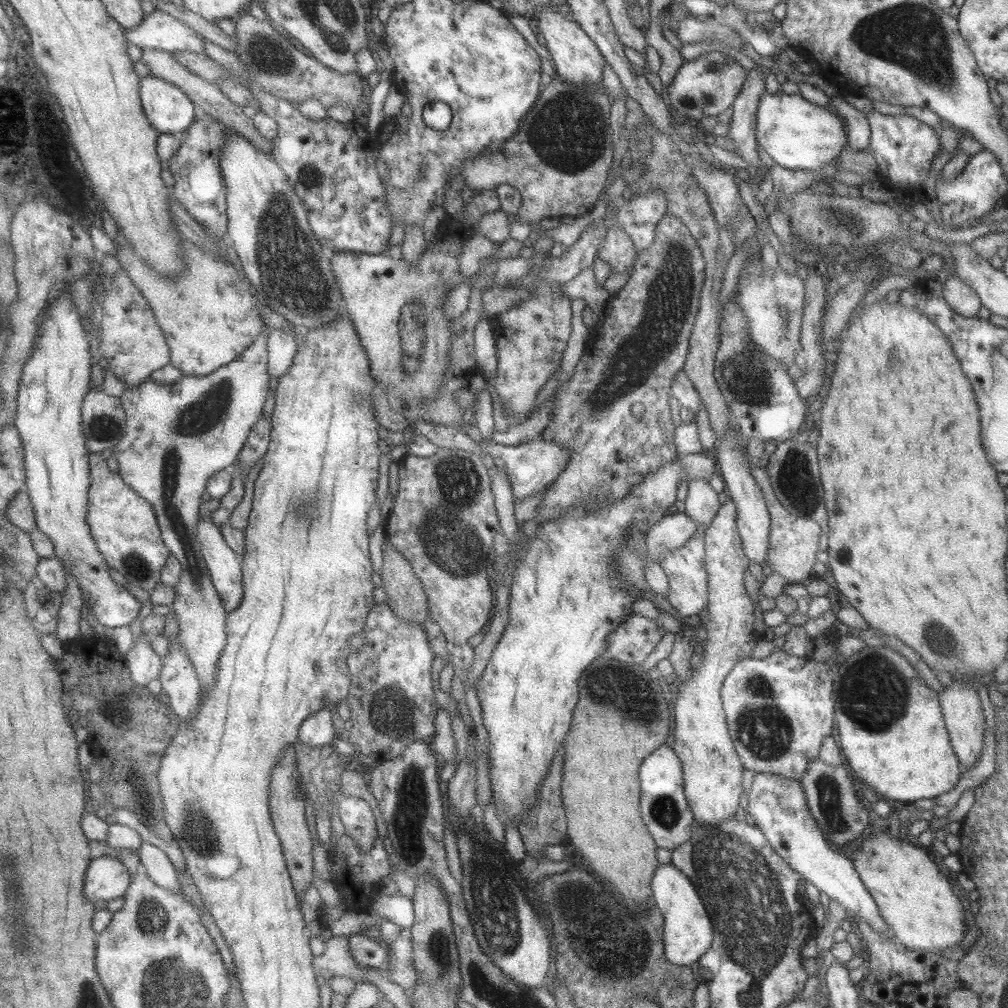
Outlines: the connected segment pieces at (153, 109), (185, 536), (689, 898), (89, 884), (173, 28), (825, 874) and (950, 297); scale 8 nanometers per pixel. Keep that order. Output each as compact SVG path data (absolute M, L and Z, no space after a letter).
M150 74L142 78L141 93L147 118L159 132L181 134L196 121L196 104L175 83Z
M260 334L259 338L254 342L253 346L250 346L245 352L242 352L241 356L237 360L226 364L222 369L218 369L214 374L207 377L195 377L194 375L189 377L183 377L178 382L172 383L171 385L158 384L152 381L145 382L139 386L127 386L125 394L121 396L124 409L128 414L127 428L123 435L123 438L119 441L119 444L113 448L113 456L119 462L119 472L125 479L125 482L132 486L143 498L146 498L152 503L156 509L156 514L158 515L158 522L162 527L162 537L166 542L166 545L170 547L170 551L174 554L180 561L183 567L181 580L176 586L178 597L174 602L172 610L177 613L177 618L180 620L180 638L184 647L186 648L189 658L192 660L192 664L196 666L196 671L199 673L199 678L204 689L210 689L214 682L217 681L217 670L218 662L222 656L223 649L226 648L229 634L227 634L227 617L229 612L227 612L226 607L222 599L222 595L214 585L214 579L211 576L208 564L206 563L206 558L203 554L202 543L198 539L198 526L199 519L201 519L201 512L199 512L199 506L203 502L203 494L208 492L208 482L210 478L225 470L229 466L235 466L239 455L241 454L243 447L246 445L247 439L254 429L254 426L259 422L259 419L264 414L264 406L266 405L269 393L269 380L271 380L270 374L270 350L268 349L268 337Z
M658 864L650 882L651 901L663 917L662 943L667 962L690 966L711 946L713 927L695 886L679 870L669 864Z
M115 855L94 857L86 874L86 897L93 904L99 900L111 902L115 898L124 898L133 878L127 866Z
M155 10L146 15L145 20L135 30L126 30L129 43L139 48L153 50L191 51L205 53L206 38L191 25L176 16Z
M755 773L748 793L746 812L754 819L768 840L771 849L805 880L815 885L822 896L839 902L847 912L860 916L875 932L884 937L893 937L892 930L879 914L875 901L871 898L859 878L853 862L823 836L817 822L806 807L805 793L797 780L782 778L771 773Z
M949 276L942 285L942 298L950 310L965 318L976 317L982 306L977 294L959 278Z

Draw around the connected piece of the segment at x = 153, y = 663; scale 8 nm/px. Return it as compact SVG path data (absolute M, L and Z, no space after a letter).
M143 633L126 655L132 679L139 686L147 686L162 674L164 658L151 648L150 640L151 636Z

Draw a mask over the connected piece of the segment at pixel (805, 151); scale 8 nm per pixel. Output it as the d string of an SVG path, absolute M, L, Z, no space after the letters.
M765 93L757 107L756 141L779 166L789 170L817 170L838 157L848 142L843 123L831 108L817 106L800 94Z

